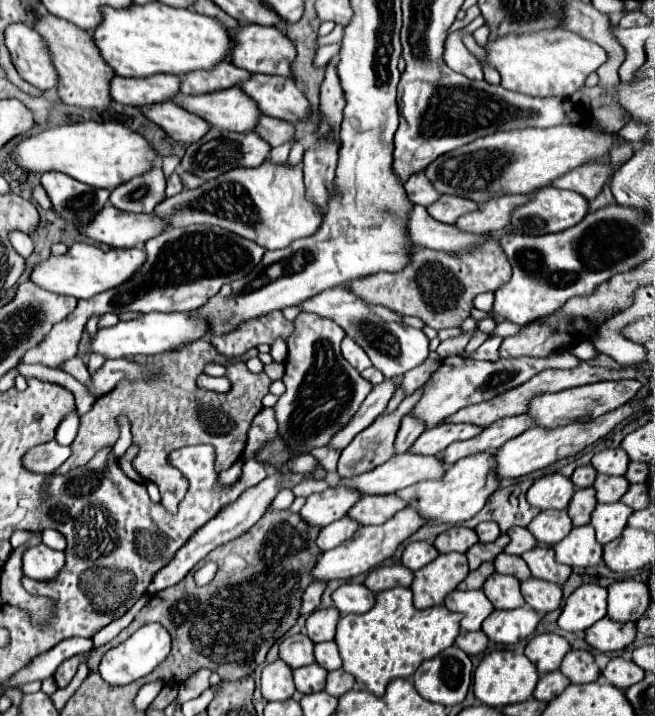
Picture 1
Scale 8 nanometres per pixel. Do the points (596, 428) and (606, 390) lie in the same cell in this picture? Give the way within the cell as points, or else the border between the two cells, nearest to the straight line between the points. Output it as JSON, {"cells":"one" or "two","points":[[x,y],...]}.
{"cells":"two","points":[[534,426],[553,428],[562,427],[577,421],[590,421],[634,399]]}

